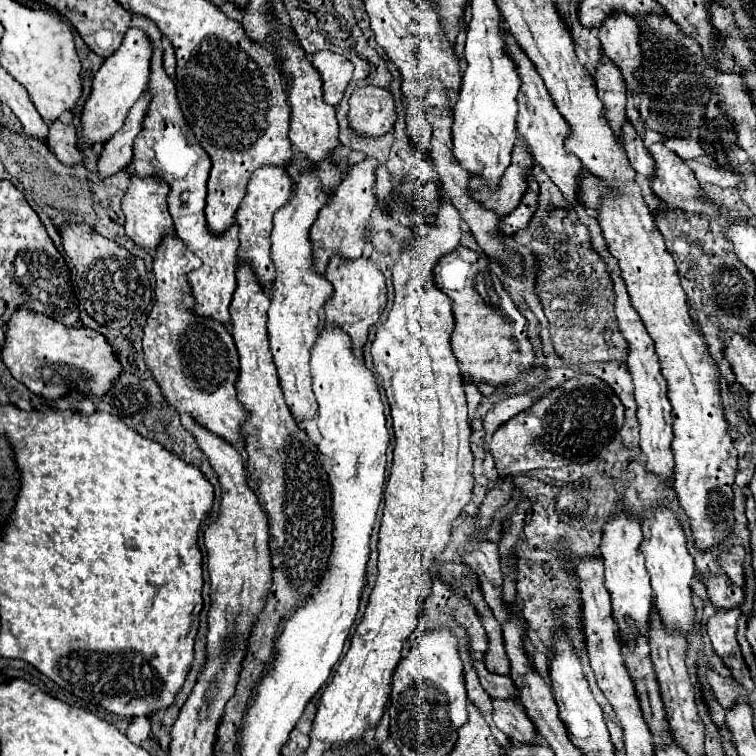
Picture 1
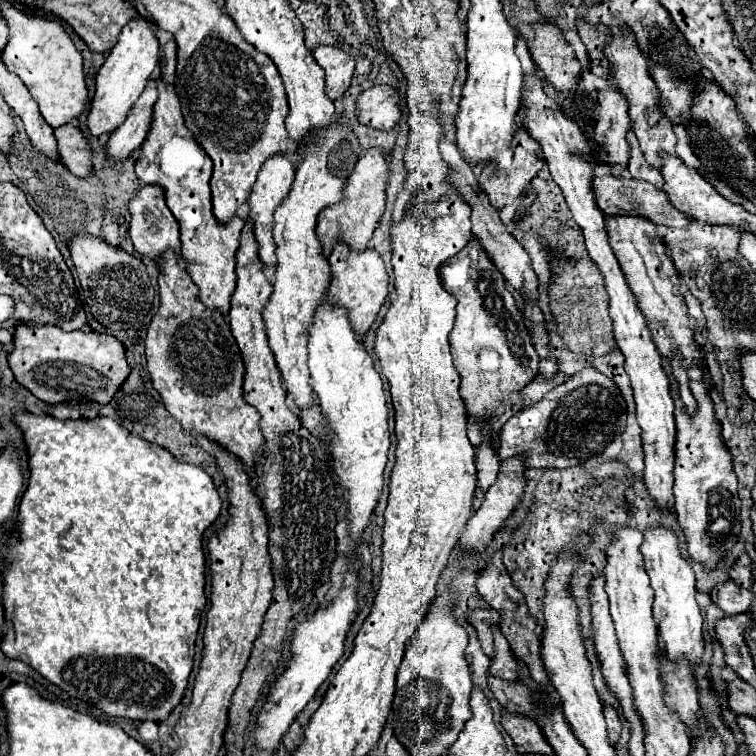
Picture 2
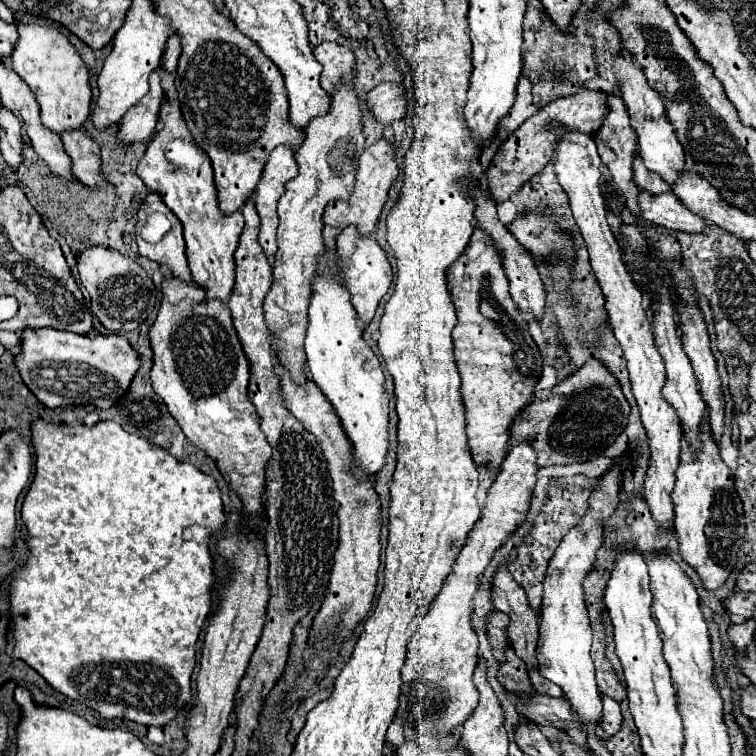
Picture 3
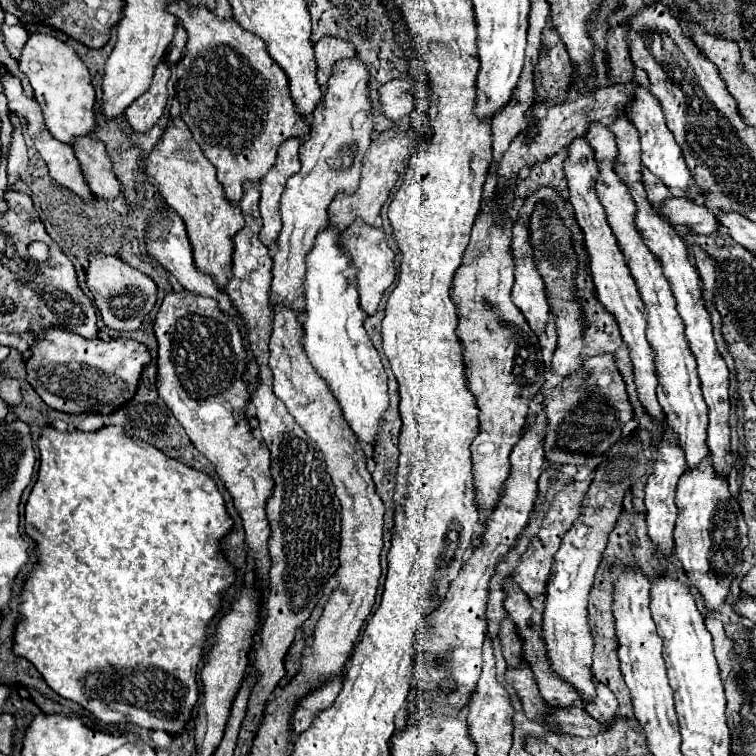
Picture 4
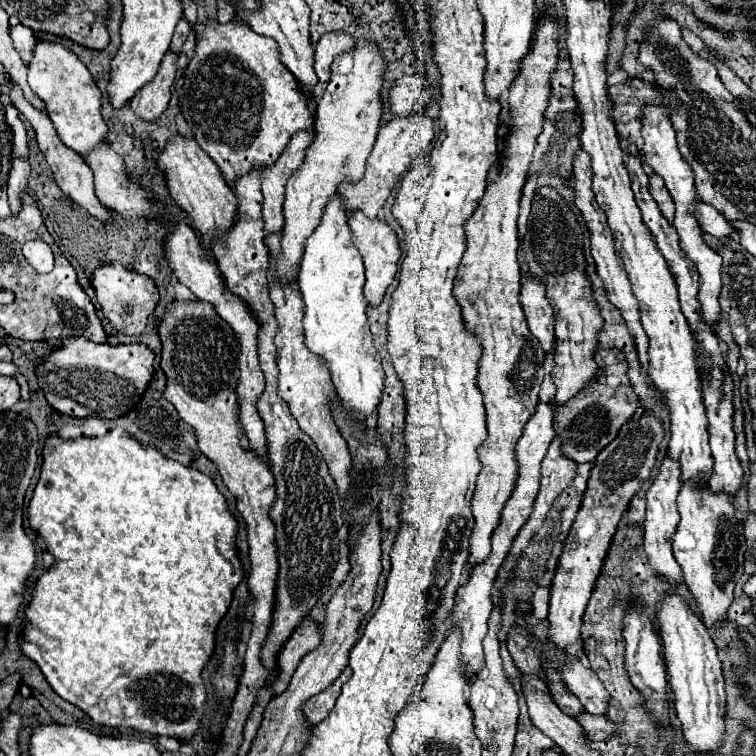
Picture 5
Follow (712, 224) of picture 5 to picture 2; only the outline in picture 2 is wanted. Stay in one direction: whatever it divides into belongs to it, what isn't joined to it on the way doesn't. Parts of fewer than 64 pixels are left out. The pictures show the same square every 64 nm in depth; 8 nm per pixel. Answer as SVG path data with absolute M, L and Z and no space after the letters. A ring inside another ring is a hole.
M624 172L624 176L616 178L616 176L594 176L594 192L598 198L598 206L608 212L608 214L620 214L620 212L640 212L640 216L648 216L648 220L652 220L654 224L662 224L668 228L688 228L688 224L692 224L692 218L688 218L686 214L682 214L680 210L676 210L668 196L664 196L662 190L656 190L652 184L644 184L640 180L634 180L628 176L628 172Z

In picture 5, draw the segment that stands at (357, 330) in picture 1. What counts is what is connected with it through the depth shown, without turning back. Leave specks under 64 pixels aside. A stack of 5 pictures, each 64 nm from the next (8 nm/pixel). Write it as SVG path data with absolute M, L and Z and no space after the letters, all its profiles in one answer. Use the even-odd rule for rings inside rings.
M360 210L350 214L348 224L350 224L352 234L354 234L354 246L360 250L364 266L366 266L366 286L364 286L366 302L368 304L380 304L386 288L394 280L394 274L398 270L398 260L402 256L400 244L398 244L398 236L396 236L394 228L386 220L382 220L382 218L368 220L368 216L364 216Z

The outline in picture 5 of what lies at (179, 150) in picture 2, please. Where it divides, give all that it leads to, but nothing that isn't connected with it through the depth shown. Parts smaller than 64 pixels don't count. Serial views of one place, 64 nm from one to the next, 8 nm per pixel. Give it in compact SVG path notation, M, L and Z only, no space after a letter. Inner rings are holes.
M182 136L168 140L164 152L158 158L158 166L166 174L170 196L176 200L178 206L182 206L190 214L196 232L208 234L212 238L218 232L224 232L228 224L232 224L238 200L228 188L220 168L214 164L212 158L208 158L208 154L202 152L196 140L186 140Z

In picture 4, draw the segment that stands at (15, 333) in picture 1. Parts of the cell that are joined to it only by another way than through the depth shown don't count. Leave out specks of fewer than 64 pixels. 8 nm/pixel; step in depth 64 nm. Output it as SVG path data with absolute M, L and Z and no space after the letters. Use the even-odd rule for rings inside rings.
M46 330L36 336L36 342L32 344L32 358L26 362L26 372L28 372L28 382L34 386L34 390L40 394L40 398L54 410L68 412L68 414L112 414L124 402L132 400L136 396L136 388L140 384L140 376L144 368L148 366L150 352L144 344L128 338L114 338L110 342L104 340L86 340L82 336L76 336L72 332L62 332L62 330Z

